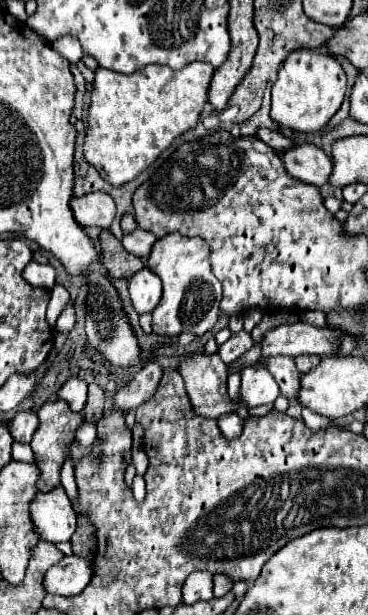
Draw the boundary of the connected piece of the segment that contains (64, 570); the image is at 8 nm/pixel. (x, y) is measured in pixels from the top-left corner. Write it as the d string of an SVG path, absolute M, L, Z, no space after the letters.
M72 555L72 557L64 557L60 565L48 569L44 585L48 593L70 597L84 591L90 579L92 579L92 561Z

